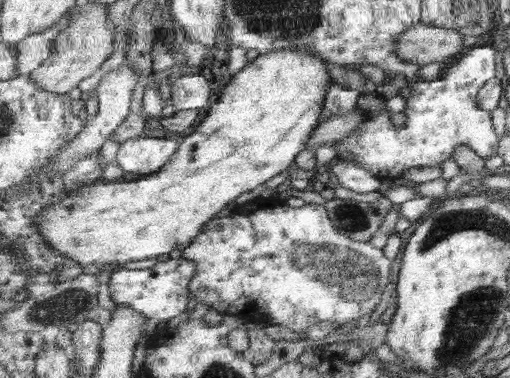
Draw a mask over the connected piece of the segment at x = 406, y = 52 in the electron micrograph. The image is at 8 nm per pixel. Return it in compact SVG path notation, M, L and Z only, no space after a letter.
M422 23L398 36L396 47L398 57L421 66L436 61L448 64L454 55L466 51L462 33Z

